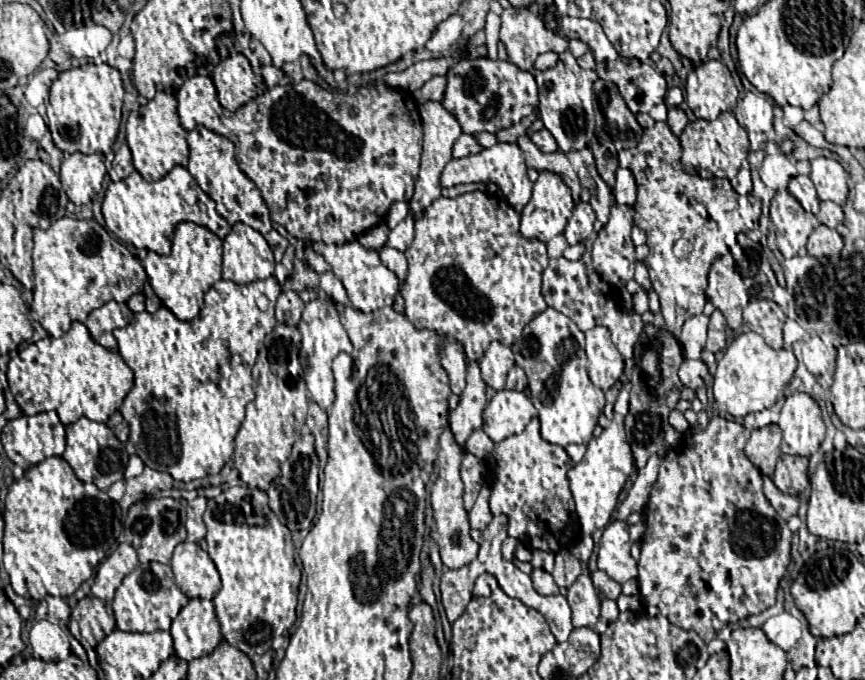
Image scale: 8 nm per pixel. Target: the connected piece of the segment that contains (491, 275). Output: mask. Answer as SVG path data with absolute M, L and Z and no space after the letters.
M476 190L476 192L470 192L470 194L456 196L456 198L444 198L444 196L440 196L438 200L434 200L432 206L424 210L422 218L416 220L414 242L408 246L408 250L406 250L404 254L406 254L406 260L408 260L408 278L404 280L404 286L402 286L404 314L406 314L406 318L408 318L412 324L416 324L416 328L428 328L428 330L438 332L440 336L452 336L452 338L456 338L458 342L462 342L468 360L480 360L480 358L484 356L484 352L488 350L490 342L494 342L494 340L502 342L504 346L512 346L512 342L522 336L524 326L526 326L532 318L536 318L540 312L546 310L546 302L544 302L542 292L540 292L540 278L542 278L542 272L544 272L546 266L548 266L546 244L544 244L544 242L538 242L538 240L526 240L526 238L520 234L520 214L518 214L506 200L502 200L502 198L498 198L498 196L492 196L492 194L488 194L488 192L478 192L478 190Z

